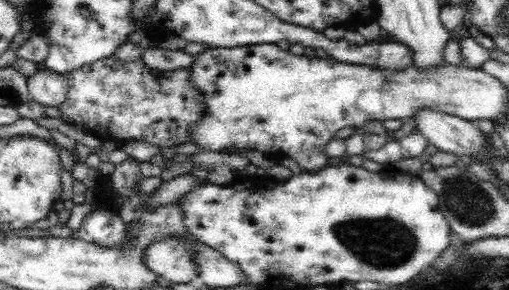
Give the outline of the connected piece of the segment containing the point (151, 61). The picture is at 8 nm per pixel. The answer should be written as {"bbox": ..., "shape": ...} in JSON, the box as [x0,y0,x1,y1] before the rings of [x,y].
{"bbox":[141,47,195,71],"shape":[[[150,47],[142,50],[141,60],[146,67],[158,71],[174,71],[178,69],[189,69],[195,61],[195,57],[185,53],[184,50],[173,50],[168,48]]]}

